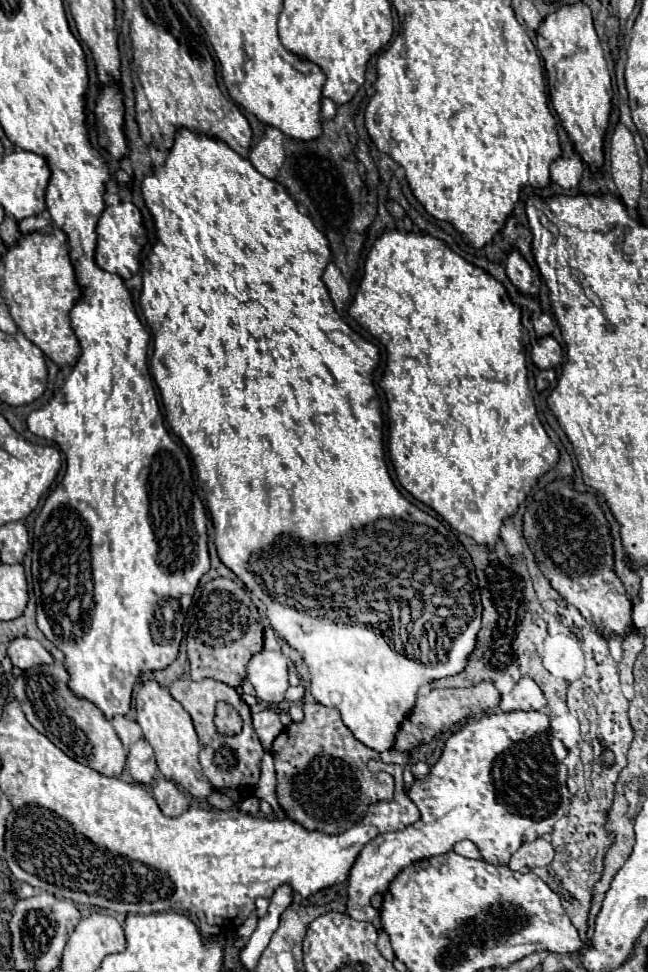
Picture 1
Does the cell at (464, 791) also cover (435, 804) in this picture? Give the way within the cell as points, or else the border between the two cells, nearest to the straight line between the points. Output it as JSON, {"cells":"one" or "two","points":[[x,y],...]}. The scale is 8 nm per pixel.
{"cells":"one","points":[[449,800]]}

